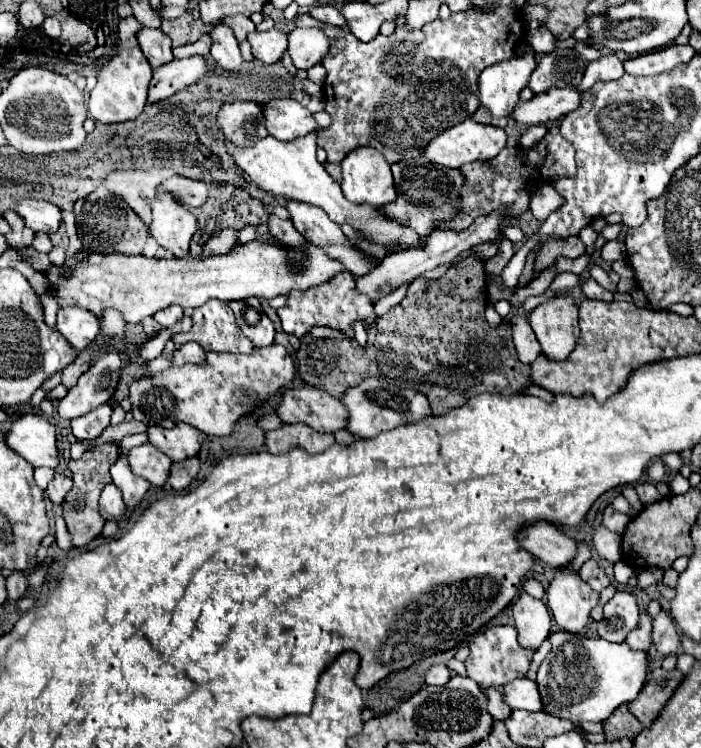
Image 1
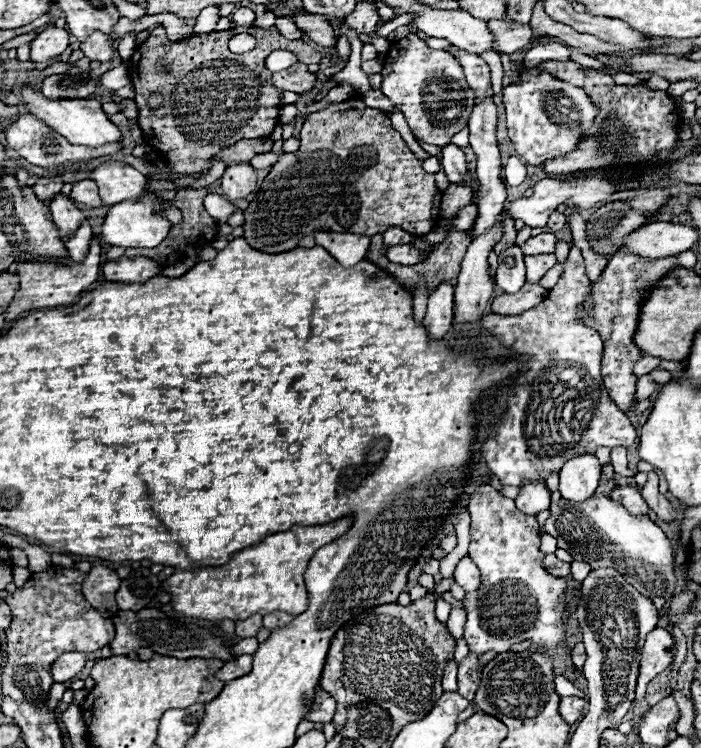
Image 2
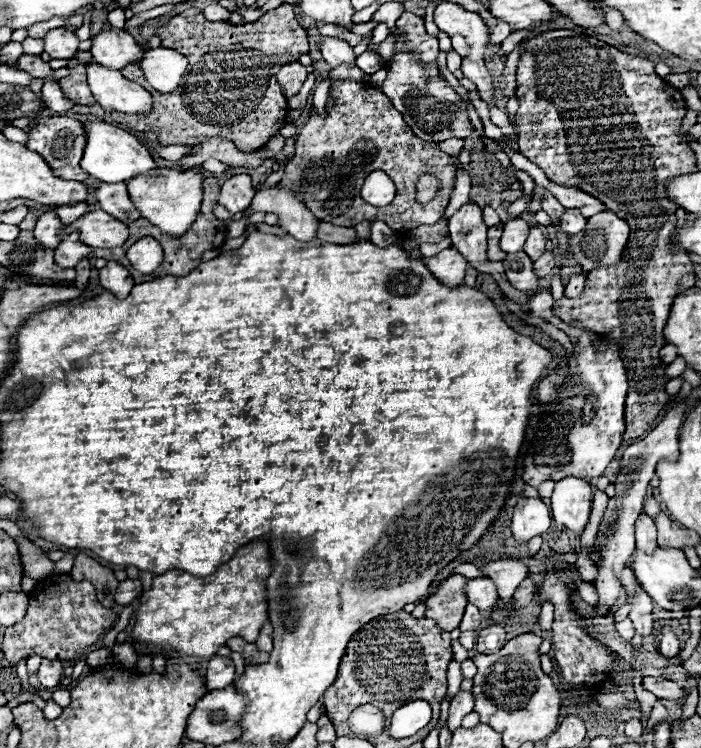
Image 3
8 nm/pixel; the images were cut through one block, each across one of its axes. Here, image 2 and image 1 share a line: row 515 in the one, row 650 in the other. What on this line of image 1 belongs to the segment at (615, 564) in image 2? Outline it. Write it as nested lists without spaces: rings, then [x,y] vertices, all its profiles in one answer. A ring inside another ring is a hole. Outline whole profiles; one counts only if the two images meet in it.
[[[556,632],[550,636],[552,650],[544,658],[544,662],[538,668],[538,692],[542,696],[542,710],[546,714],[558,716],[562,720],[572,722],[576,728],[580,728],[584,722],[604,722],[608,720],[620,704],[626,704],[628,700],[634,700],[638,692],[644,686],[646,678],[646,660],[648,654],[640,654],[634,650],[628,650],[628,646],[612,644],[604,638],[586,638],[584,634],[564,634]]]

